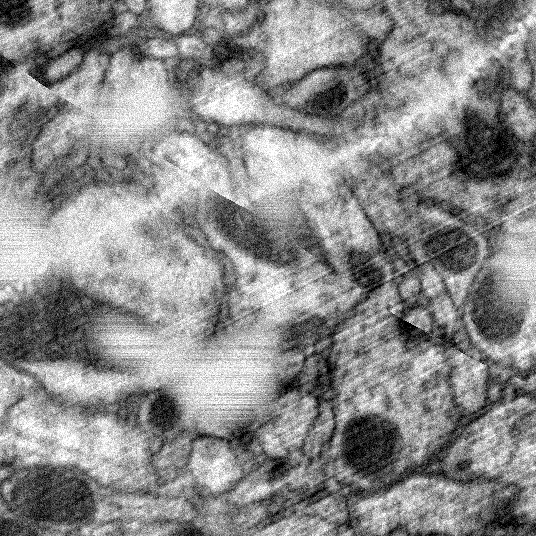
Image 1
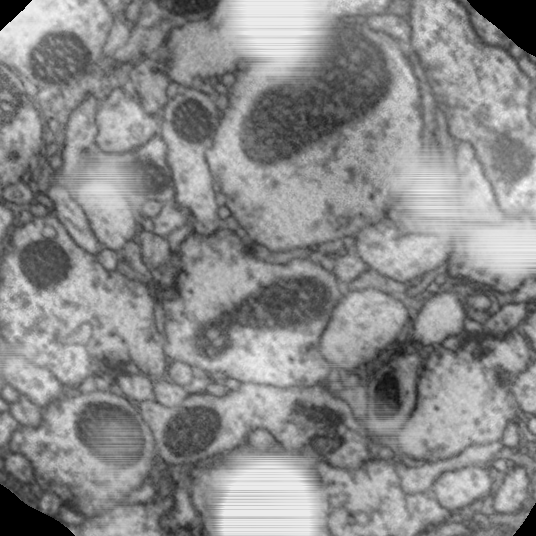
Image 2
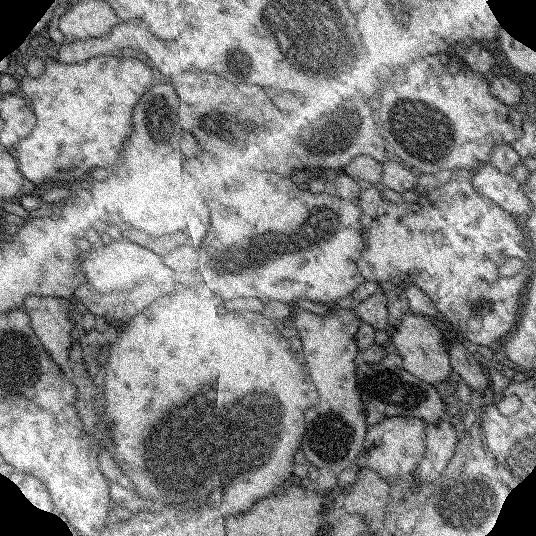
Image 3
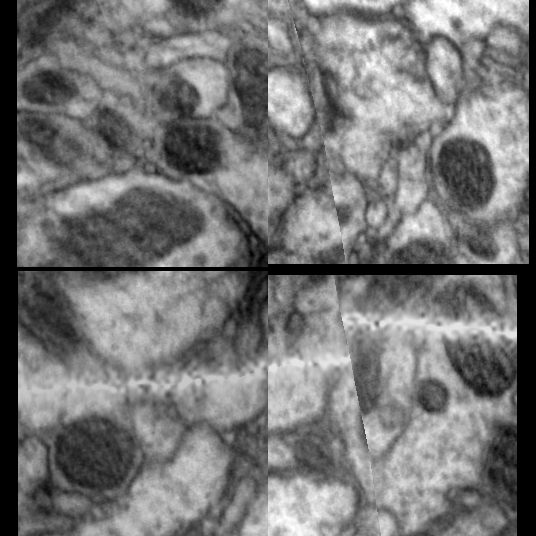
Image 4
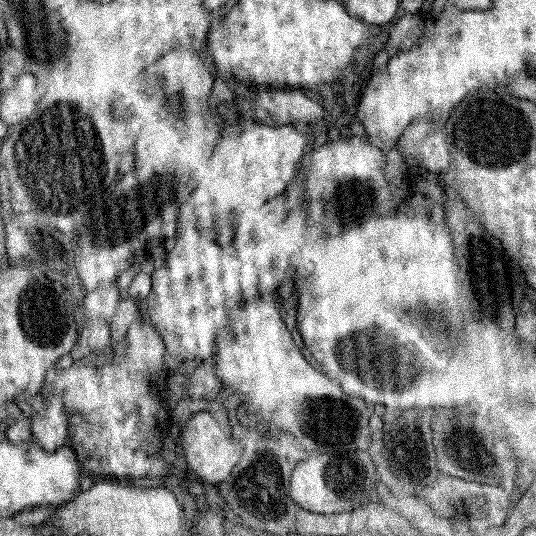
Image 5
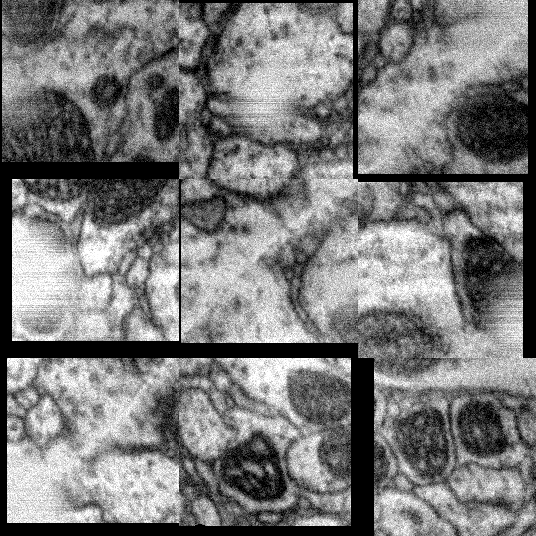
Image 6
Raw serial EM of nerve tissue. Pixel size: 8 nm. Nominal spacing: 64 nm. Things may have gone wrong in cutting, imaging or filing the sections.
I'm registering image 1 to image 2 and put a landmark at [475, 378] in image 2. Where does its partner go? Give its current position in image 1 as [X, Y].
[258, 39]

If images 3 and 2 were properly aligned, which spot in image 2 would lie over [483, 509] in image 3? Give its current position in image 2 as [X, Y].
[37, 54]

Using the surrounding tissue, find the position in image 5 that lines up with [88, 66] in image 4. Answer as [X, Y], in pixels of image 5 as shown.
[424, 520]

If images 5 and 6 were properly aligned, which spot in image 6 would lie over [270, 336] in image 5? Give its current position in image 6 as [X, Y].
[273, 307]

